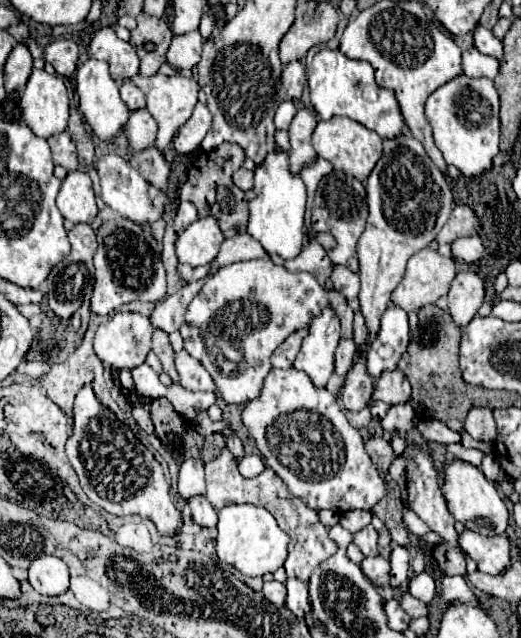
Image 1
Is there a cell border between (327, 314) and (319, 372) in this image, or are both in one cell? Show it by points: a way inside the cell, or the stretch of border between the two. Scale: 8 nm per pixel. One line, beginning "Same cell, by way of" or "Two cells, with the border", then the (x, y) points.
Same cell, by way of (320, 344)

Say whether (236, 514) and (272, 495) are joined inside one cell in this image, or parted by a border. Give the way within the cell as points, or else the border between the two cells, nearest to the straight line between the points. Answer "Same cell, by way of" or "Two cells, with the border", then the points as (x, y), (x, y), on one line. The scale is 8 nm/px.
Two cells, with the border (218, 512), (226, 507), (226, 505), (241, 505), (244, 503), (259, 505), (270, 511), (278, 525), (289, 535), (287, 559), (284, 566)

